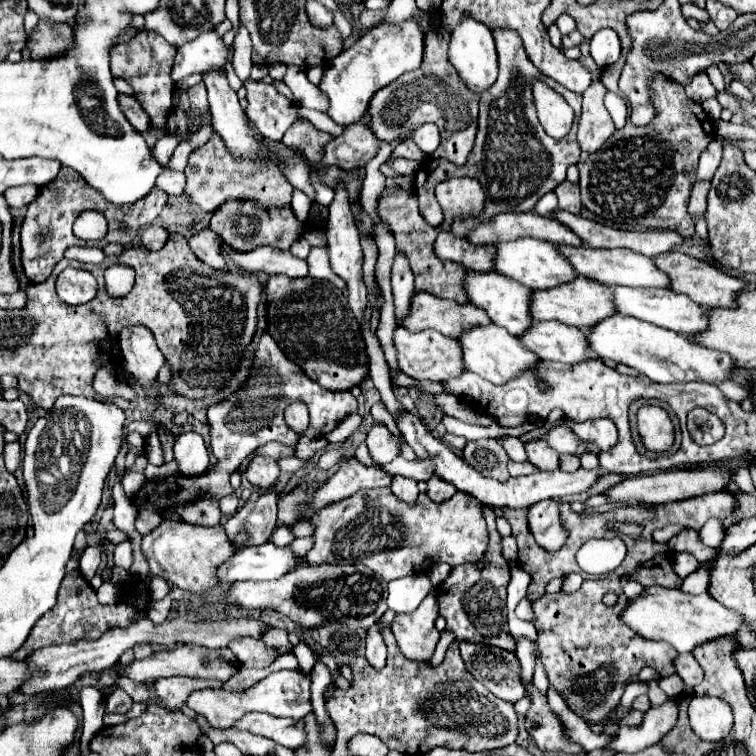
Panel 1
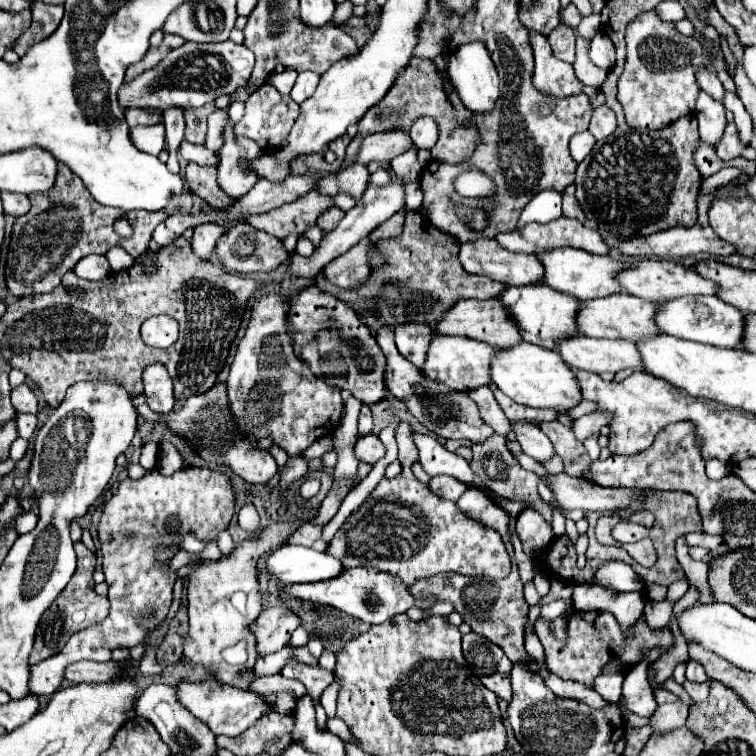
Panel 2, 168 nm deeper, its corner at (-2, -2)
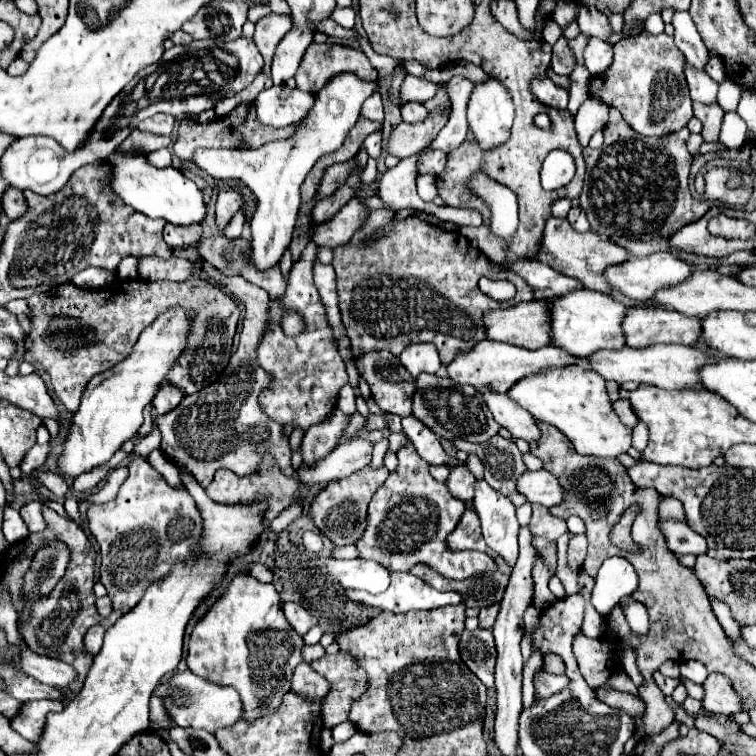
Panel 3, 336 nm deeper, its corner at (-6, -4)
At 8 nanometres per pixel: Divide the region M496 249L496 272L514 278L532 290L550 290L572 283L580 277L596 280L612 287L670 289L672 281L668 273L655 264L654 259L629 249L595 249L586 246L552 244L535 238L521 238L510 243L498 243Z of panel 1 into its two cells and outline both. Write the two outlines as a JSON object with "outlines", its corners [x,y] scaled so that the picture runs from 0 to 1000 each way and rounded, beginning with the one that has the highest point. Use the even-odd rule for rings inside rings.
{"outlines":[[[[689,315],[675,321],[655,323],[653,327],[656,360],[680,368],[688,376],[704,381],[705,385],[728,384],[767,368],[767,362],[758,354],[755,345],[746,339],[738,323],[708,315]]],[[[741,324],[746,339],[755,345],[767,366],[788,370],[810,380],[874,381],[886,382],[889,372],[884,361],[866,349],[865,343],[851,339],[832,329],[787,329],[775,325]]]]}

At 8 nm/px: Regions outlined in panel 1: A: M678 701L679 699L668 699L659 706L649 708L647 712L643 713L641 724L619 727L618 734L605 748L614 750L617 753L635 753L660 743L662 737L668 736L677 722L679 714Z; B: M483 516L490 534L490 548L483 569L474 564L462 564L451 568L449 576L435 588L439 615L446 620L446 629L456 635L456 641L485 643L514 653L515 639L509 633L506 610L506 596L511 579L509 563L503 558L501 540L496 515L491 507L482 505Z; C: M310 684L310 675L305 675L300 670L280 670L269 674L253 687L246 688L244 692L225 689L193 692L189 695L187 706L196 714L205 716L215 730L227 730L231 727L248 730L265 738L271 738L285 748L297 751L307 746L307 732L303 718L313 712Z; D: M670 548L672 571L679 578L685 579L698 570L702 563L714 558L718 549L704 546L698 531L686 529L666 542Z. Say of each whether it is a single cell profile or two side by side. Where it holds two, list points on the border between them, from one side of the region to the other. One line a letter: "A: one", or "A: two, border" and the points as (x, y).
A: one
B: one
C: two, border (302, 719), (253, 711), (241, 717), (234, 726)
D: two, border (671, 554), (674, 552), (688, 552), (700, 564)

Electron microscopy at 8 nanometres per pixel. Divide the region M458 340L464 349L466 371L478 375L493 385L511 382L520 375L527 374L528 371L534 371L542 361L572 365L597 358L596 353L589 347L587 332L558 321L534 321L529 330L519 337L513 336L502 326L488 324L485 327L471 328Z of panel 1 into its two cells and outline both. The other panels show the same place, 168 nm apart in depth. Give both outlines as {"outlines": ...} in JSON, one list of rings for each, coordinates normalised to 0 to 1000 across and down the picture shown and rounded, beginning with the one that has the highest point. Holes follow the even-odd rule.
{"outlines":[[[[706,425],[700,437],[687,444],[687,451],[694,459],[700,459],[705,466],[709,466],[717,478],[735,478],[757,483],[790,474],[788,467],[779,459],[776,439],[767,437],[767,434],[738,427],[738,425]]],[[[646,429],[642,433],[623,434],[614,439],[606,450],[614,462],[614,481],[616,491],[632,496],[652,509],[664,509],[685,500],[698,491],[706,491],[709,484],[717,480],[716,472],[710,471],[700,459],[694,459],[687,451],[687,446],[679,444],[664,431]]]]}

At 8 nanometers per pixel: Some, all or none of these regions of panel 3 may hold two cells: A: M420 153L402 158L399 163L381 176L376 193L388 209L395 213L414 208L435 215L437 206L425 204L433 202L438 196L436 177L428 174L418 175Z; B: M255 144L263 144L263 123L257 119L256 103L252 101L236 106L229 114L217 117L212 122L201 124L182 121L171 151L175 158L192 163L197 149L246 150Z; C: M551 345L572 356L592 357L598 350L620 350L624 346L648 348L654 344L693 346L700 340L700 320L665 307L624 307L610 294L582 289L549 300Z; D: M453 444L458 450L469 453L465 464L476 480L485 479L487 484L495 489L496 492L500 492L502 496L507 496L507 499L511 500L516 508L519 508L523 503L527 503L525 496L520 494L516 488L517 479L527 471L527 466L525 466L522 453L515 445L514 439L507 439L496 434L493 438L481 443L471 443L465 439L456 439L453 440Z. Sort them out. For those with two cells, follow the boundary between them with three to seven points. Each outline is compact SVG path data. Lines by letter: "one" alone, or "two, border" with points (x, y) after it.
A: two, border (417, 174), (415, 188), (418, 196), (424, 202)
B: one
C: two, border (628, 309), (621, 323), (626, 345)
D: two, border (469, 453), (474, 453), (478, 457), (483, 466), (484, 478)

